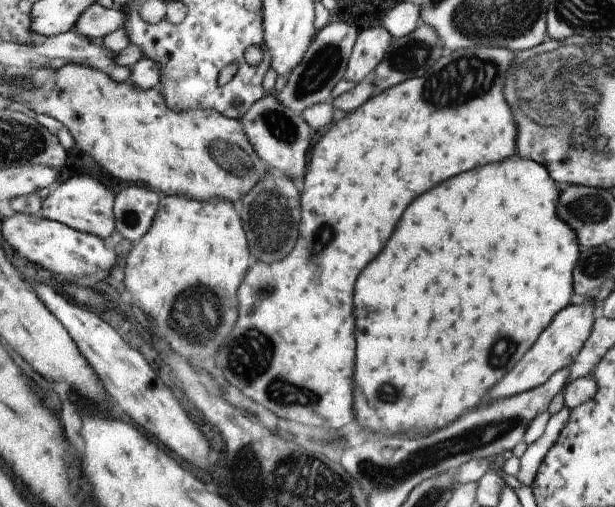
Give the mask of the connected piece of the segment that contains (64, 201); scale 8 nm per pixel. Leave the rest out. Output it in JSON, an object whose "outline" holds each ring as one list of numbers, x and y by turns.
{"outline":[[75,175,69,181,61,183,53,193,45,193,45,209,41,217,107,239,117,231,115,205,117,205,117,195,109,187,105,187,101,181,89,175]]}

